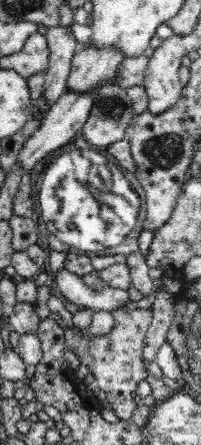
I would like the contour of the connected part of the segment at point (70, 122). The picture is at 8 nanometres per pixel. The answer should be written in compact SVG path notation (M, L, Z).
M117 74L114 78L110 78L110 80L106 80L102 86L94 86L92 90L88 90L88 92L73 92L73 90L66 90L60 98L49 108L46 116L44 116L44 120L41 121L41 125L38 127L38 130L24 142L22 148L19 150L20 154L18 155L17 162L21 164L21 167L25 170L26 173L32 172L34 170L34 166L36 166L36 162L40 162L48 152L52 150L57 150L61 146L64 146L69 140L72 140L76 134L78 134L78 130L83 128L84 123L87 121L90 109L92 108L96 93L104 86L104 85L116 85L118 82Z

